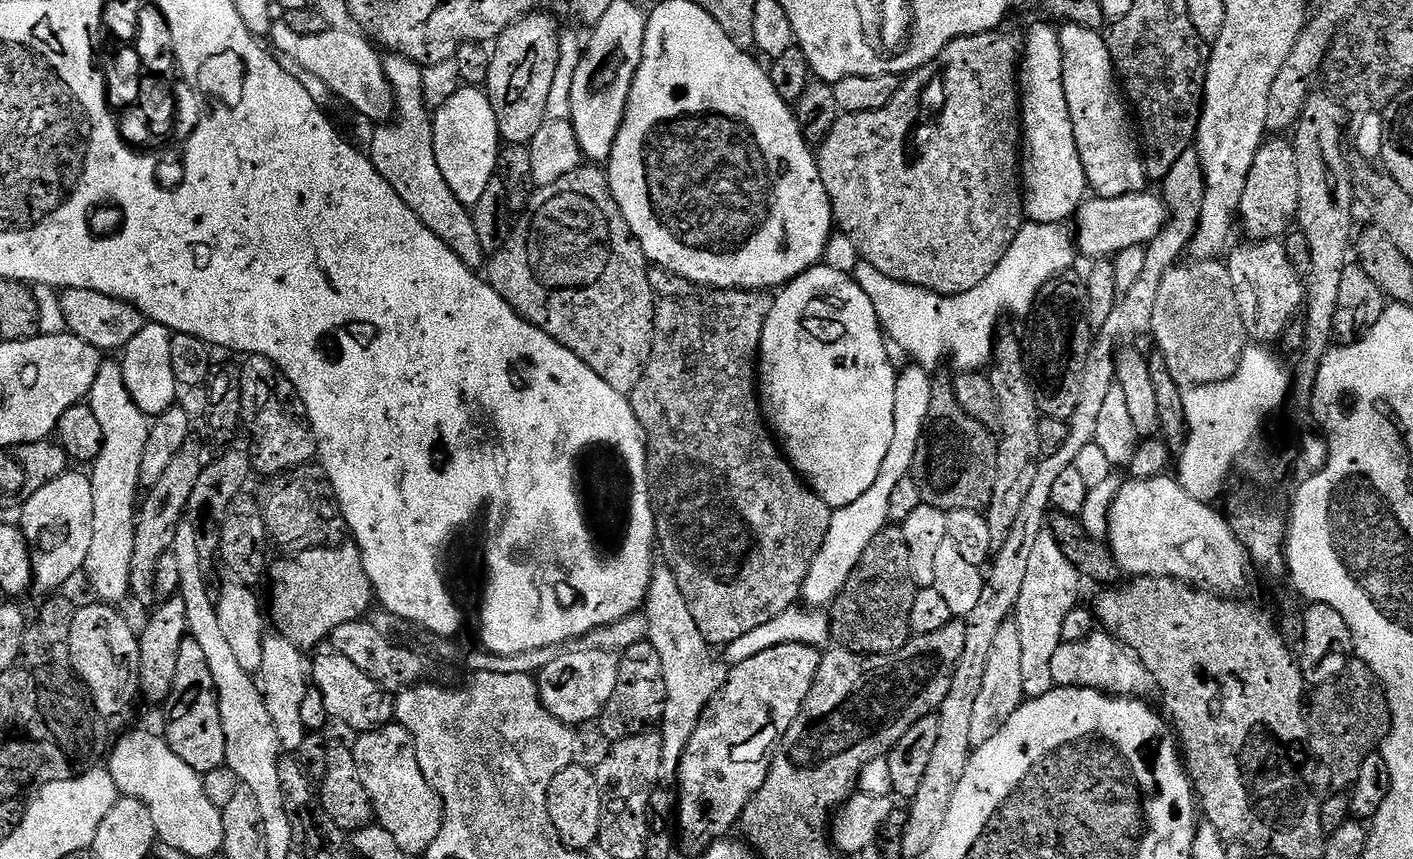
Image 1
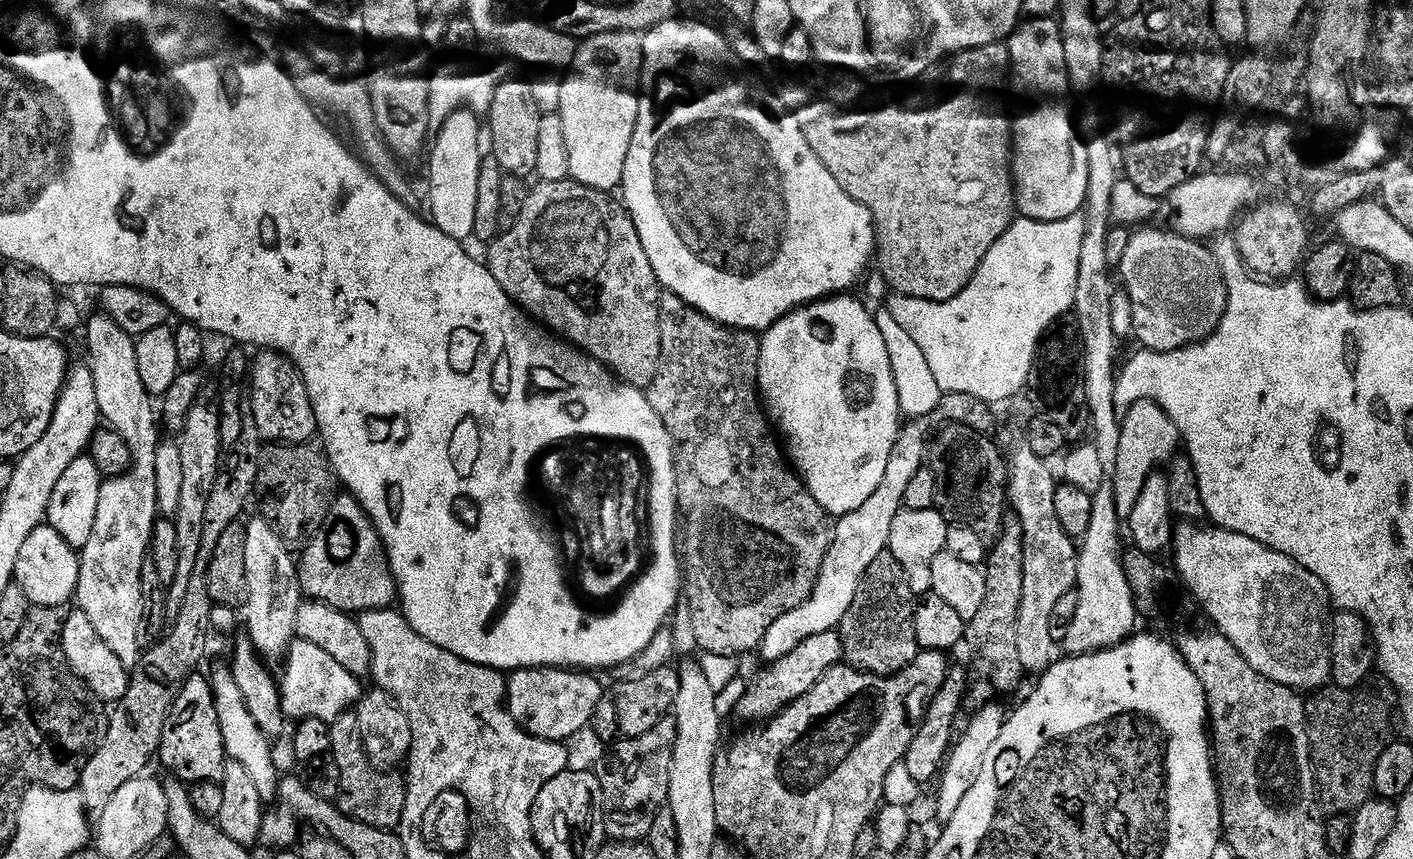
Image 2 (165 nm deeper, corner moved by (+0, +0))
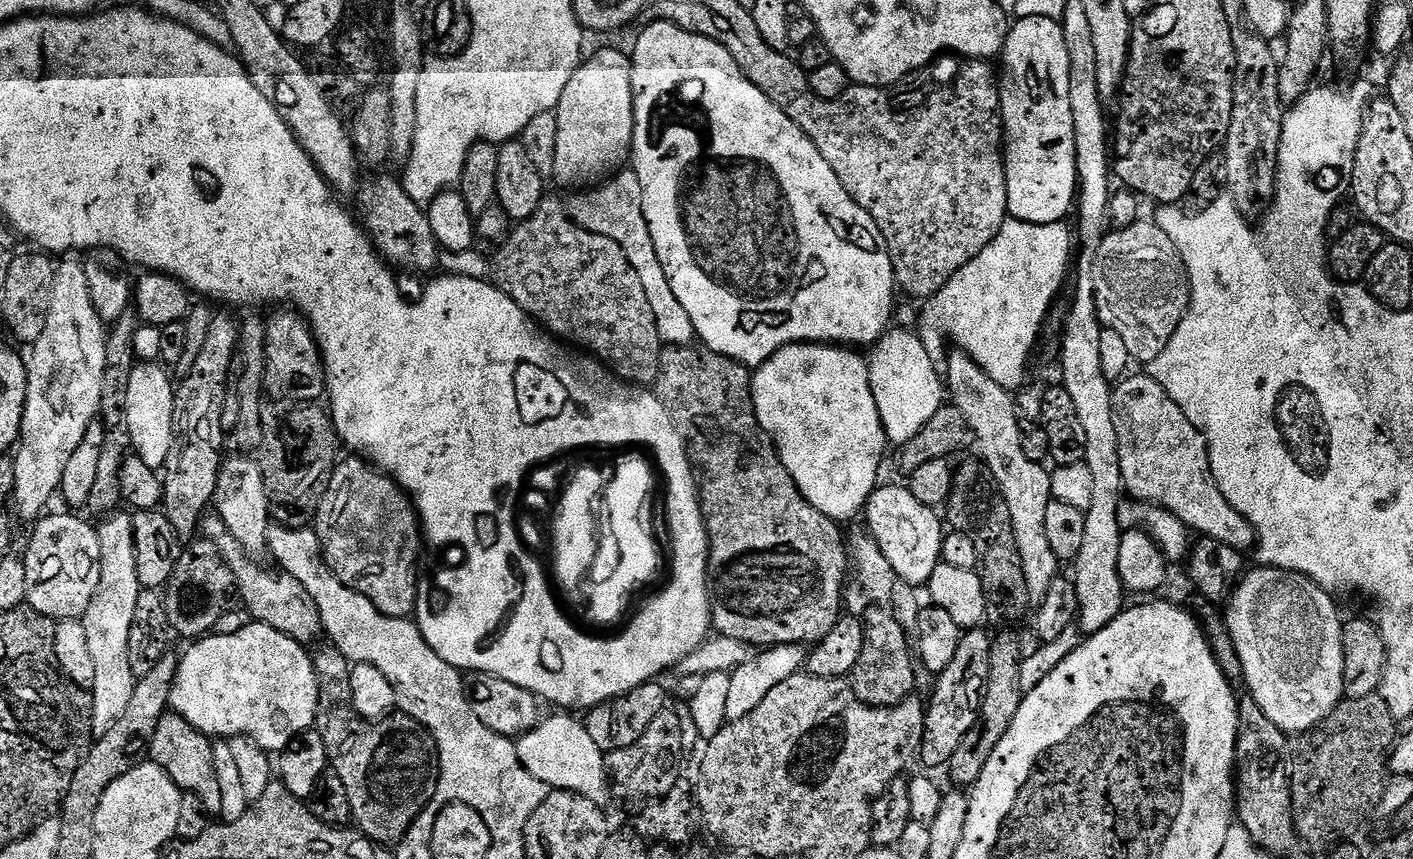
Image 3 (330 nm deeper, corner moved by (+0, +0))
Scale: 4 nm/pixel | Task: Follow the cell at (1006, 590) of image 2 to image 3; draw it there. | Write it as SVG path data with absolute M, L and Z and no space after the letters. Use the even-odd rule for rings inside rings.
M1000 630L995 633L992 641L992 649L990 650L990 674L988 675L988 683L982 689L984 701L979 701L978 711L976 713L976 721L970 730L970 734L966 734L966 738L962 738L962 742L958 746L958 750L954 750L954 758L946 766L946 772L952 775L953 785L971 786L978 782L978 778L982 774L982 770L986 770L986 762L990 762L990 754L994 754L994 746L998 746L998 742L1002 742L1002 738L1006 738L1006 730L1010 730L1010 722L1014 722L1014 714L1018 714L1018 706L1024 700L1025 692L1022 690L1021 671L1025 649L1020 649L1020 640L1015 636L1015 631Z

